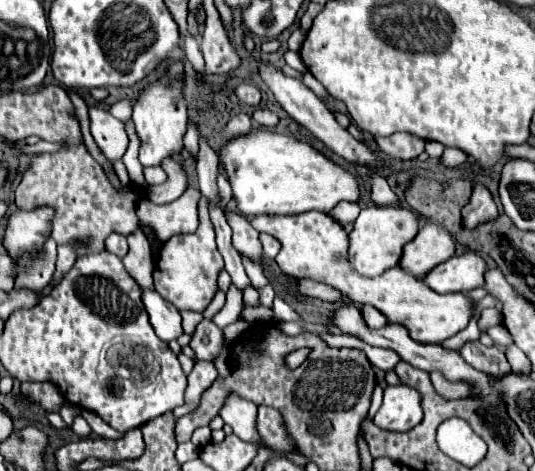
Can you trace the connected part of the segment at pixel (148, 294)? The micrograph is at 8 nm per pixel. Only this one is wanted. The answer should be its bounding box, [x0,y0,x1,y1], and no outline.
[141,288,183,342]

